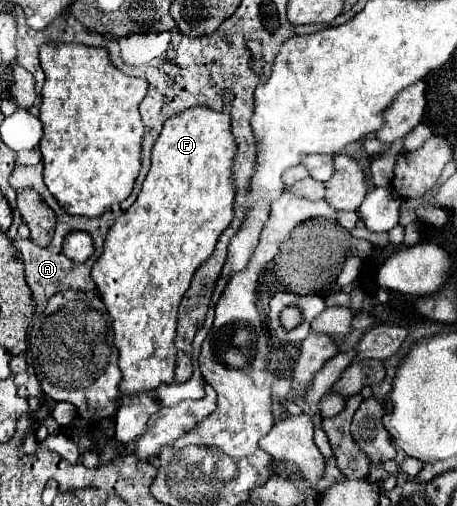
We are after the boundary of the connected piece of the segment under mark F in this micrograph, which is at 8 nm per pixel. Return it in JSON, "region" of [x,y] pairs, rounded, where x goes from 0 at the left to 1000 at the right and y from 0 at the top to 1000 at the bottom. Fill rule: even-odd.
{"region":[[[425,209],[372,233],[359,245],[350,273],[333,296],[333,328],[311,364],[298,399],[254,431],[236,451],[228,498],[201,526],[201,553],[210,557],[219,589],[236,609],[249,640],[249,680],[263,696],[258,719],[267,731],[267,779],[311,779],[341,771],[354,755],[376,759],[385,723],[385,621],[403,577],[438,522],[446,522],[481,462],[512,431],[516,368],[508,360],[508,328],[516,308],[516,281],[508,269],[503,225]]]}

